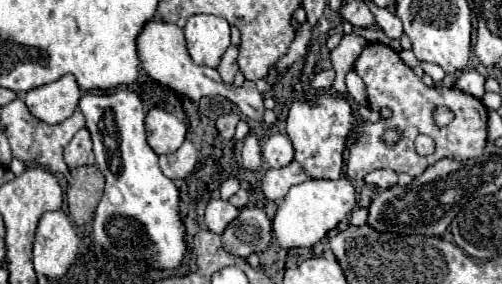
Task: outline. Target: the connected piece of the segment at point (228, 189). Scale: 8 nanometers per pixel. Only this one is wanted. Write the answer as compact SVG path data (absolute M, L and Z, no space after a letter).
M229 178L229 180L225 180L220 186L220 197L222 200L227 200L227 198L231 198L237 190L239 190L239 180L237 180L237 178Z

